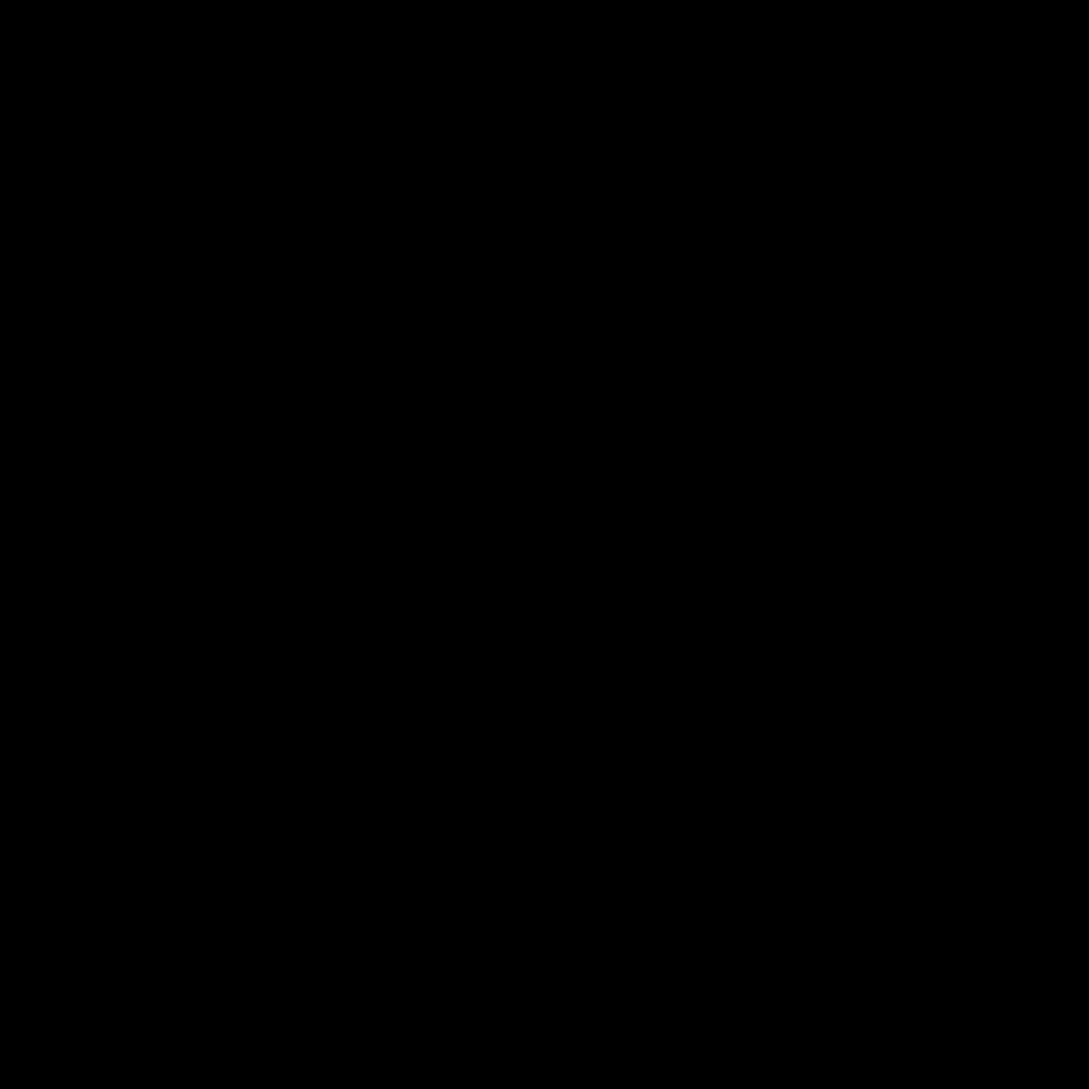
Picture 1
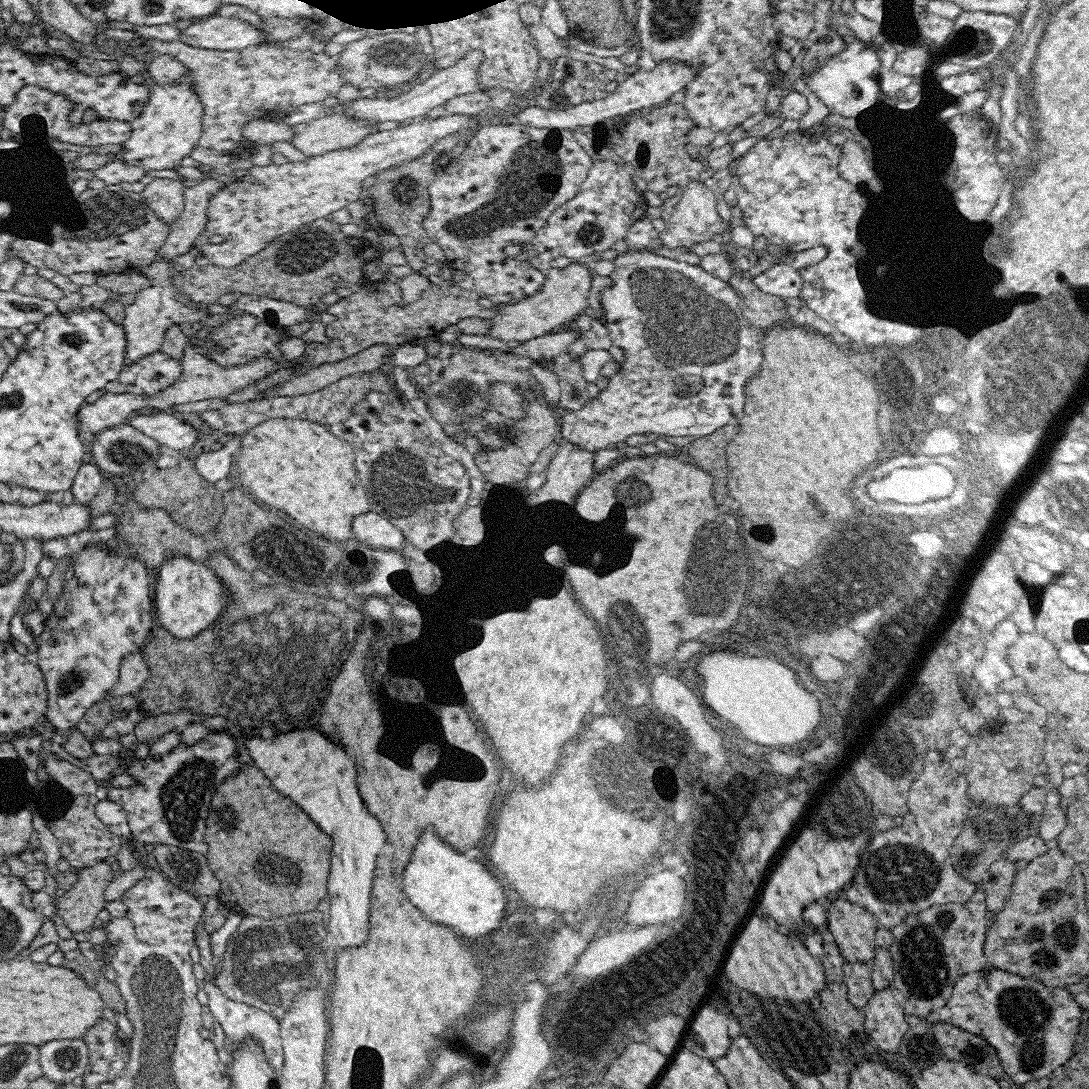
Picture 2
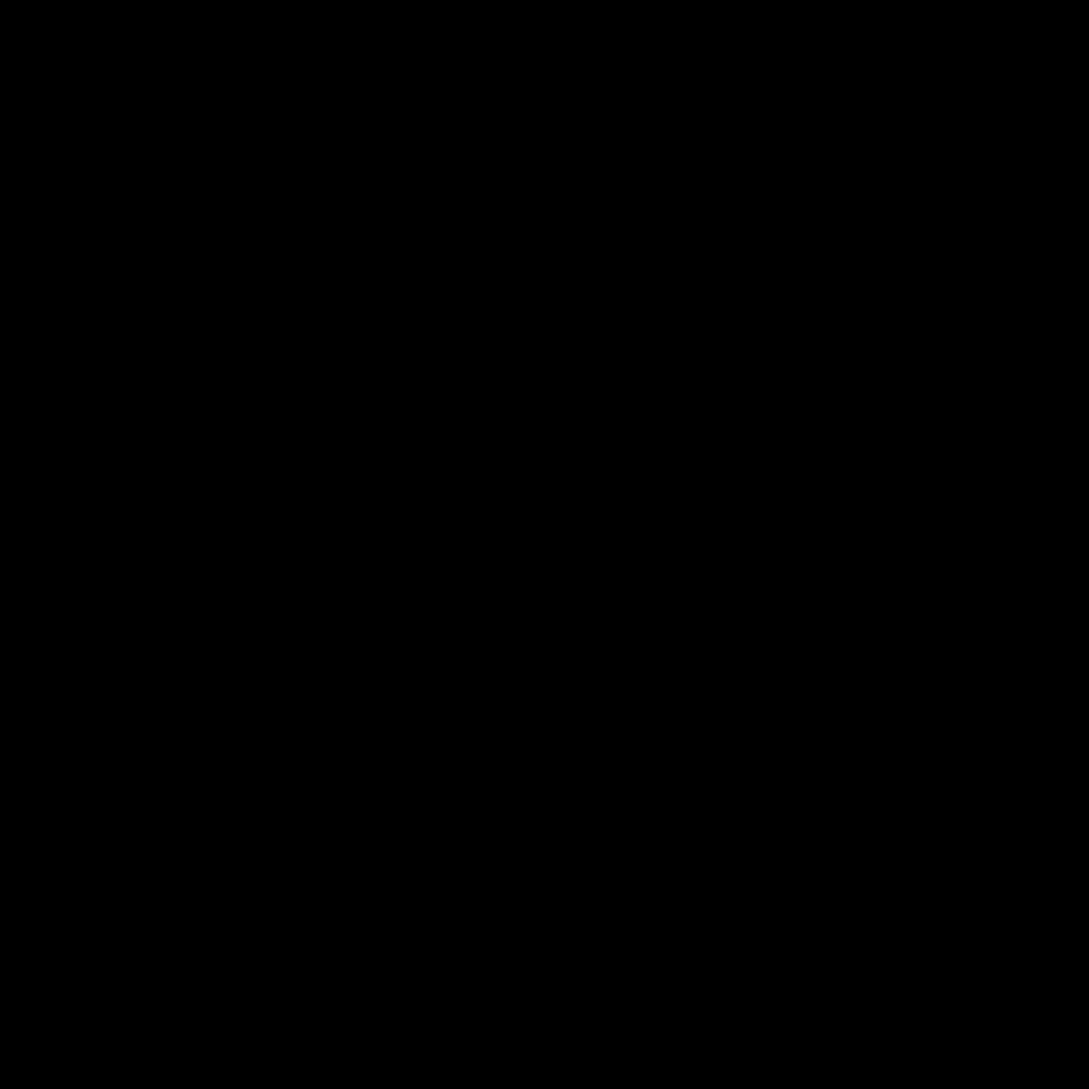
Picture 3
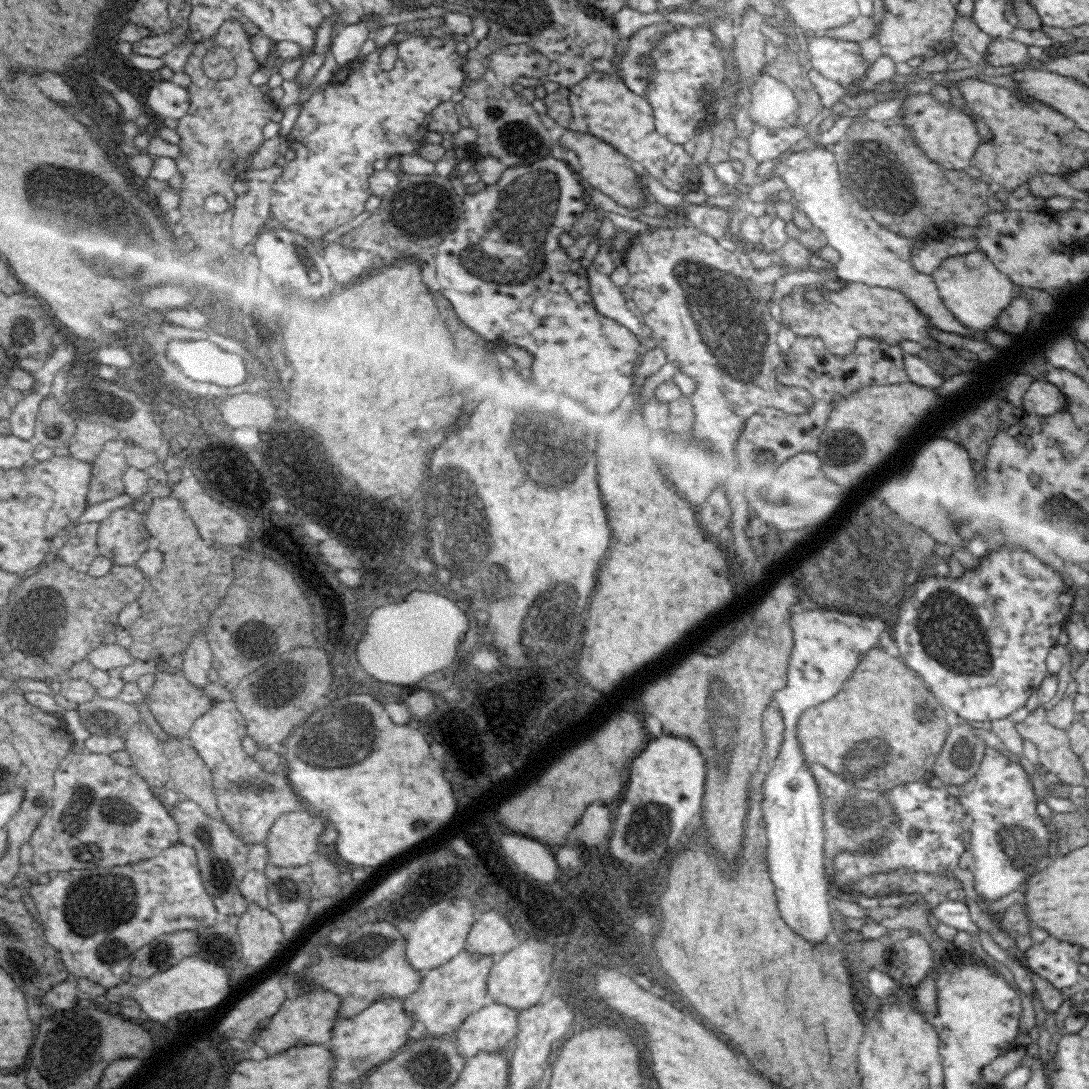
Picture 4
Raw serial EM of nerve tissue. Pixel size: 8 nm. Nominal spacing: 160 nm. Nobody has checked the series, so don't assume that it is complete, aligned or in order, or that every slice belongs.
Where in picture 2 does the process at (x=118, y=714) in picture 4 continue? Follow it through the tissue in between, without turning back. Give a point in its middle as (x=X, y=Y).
(x=987, y=836)

